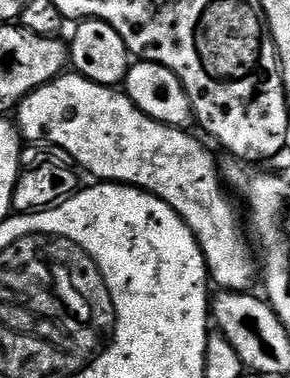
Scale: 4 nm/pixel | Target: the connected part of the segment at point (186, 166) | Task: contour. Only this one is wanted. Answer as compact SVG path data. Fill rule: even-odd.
M74 71L64 72L58 77L54 77L47 85L42 85L40 89L35 89L32 93L24 97L17 106L17 124L20 134L27 143L47 143L61 147L65 151L69 151L69 155L74 159L76 166L84 173L92 173L92 178L98 179L103 183L118 183L120 185L133 185L137 189L143 189L146 193L152 193L157 199L161 199L165 203L169 203L169 207L173 207L173 211L177 211L177 215L181 215L183 222L193 231L193 235L197 239L197 243L203 252L203 258L207 261L207 271L212 282L219 284L218 288L223 291L233 293L241 293L252 288L251 284L257 281L257 257L253 252L252 242L249 240L248 234L245 232L244 222L241 220L241 213L235 210L233 202L227 198L229 192L228 186L225 184L224 174L219 173L219 169L215 166L215 157L198 141L195 137L187 134L188 130L183 127L174 125L163 125L160 121L154 121L152 117L147 117L140 109L132 103L127 97L126 92L120 91L118 88L110 85L98 85L89 79L79 76Z

